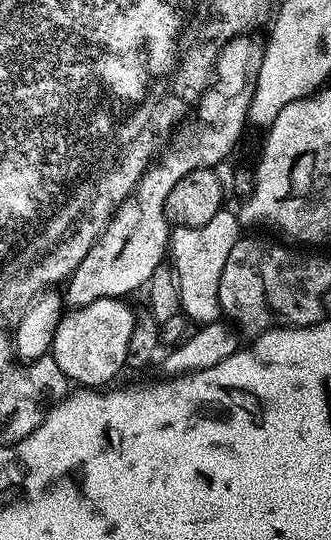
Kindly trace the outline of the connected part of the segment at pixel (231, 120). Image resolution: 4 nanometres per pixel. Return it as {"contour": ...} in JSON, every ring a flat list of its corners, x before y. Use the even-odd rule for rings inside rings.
{"contour":[[249,33,236,35,223,45,209,88,195,104,197,116,186,118,174,130,159,158,150,163,136,189,118,205,105,232,91,249,87,249,87,257,79,261,69,276,63,287,63,299,70,308,86,307,91,301,100,299,121,299,140,287,141,291,155,269,166,262,171,234,171,224,165,216,167,193,171,193,187,173,204,167,213,169,226,162,233,146,241,139,241,130,247,127,249,106,265,52,262,40,251,36]]}

